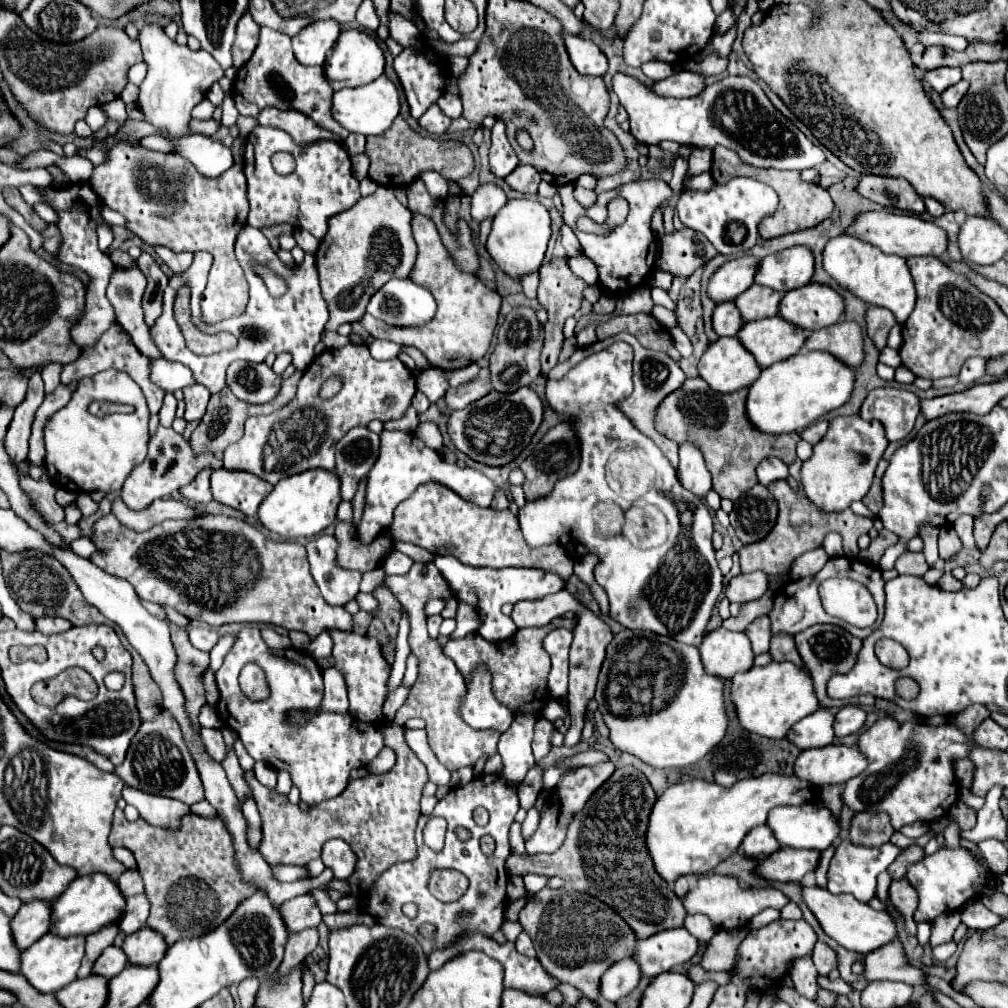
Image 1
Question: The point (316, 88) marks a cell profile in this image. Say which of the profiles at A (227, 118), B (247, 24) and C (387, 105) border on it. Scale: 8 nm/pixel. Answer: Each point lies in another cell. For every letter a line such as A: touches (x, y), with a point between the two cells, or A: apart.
A: touches (234, 102)
B: touches (253, 50)
C: touches (334, 117)

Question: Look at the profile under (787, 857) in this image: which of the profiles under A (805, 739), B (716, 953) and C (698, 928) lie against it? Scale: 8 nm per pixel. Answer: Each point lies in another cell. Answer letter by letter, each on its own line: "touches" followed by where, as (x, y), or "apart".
A: apart
B: apart
C: apart

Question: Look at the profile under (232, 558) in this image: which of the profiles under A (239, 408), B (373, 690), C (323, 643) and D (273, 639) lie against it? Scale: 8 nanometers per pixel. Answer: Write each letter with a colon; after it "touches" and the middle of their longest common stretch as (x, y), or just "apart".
A: apart
B: touches (341, 630)
C: touches (320, 633)
D: touches (267, 624)

